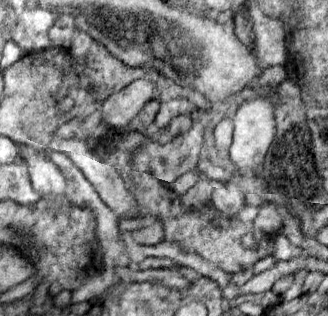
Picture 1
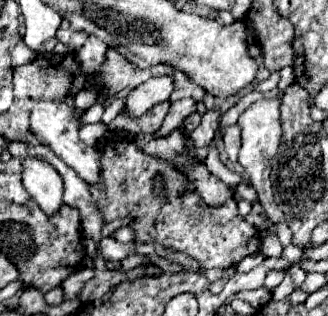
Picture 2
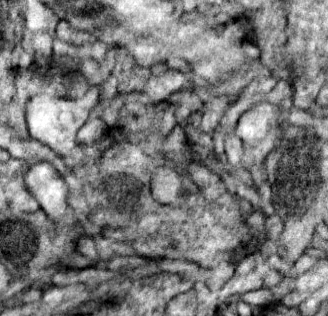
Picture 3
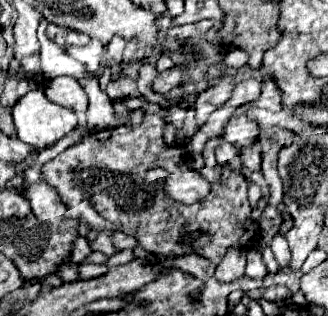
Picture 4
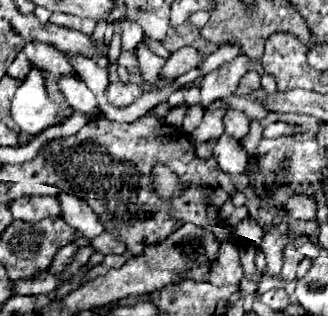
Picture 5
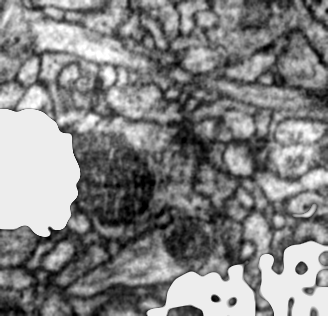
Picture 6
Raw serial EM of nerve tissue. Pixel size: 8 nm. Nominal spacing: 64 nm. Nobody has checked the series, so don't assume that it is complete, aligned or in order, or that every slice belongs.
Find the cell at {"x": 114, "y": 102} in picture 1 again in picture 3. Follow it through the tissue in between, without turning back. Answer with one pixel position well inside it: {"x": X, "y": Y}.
{"x": 168, "y": 81}

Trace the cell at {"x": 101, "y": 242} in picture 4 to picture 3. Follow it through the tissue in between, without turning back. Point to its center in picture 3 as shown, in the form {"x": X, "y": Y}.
{"x": 104, "y": 250}

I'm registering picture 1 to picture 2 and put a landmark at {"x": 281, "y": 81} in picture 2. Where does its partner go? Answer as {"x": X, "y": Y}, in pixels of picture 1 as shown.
{"x": 272, "y": 79}

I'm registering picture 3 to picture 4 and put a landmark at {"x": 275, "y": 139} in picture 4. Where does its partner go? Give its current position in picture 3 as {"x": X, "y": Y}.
{"x": 286, "y": 135}

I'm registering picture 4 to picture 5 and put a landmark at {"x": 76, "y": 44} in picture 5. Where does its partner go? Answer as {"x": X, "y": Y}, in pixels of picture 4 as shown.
{"x": 76, "y": 51}

